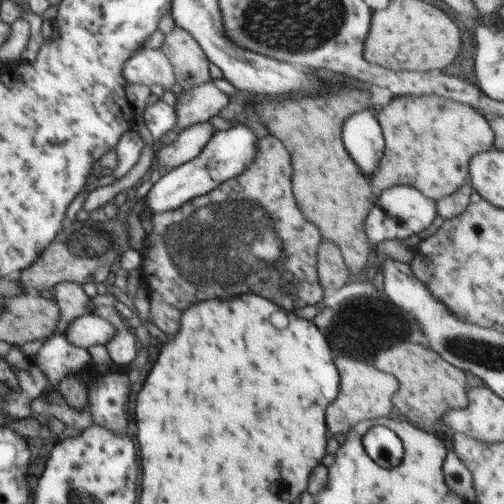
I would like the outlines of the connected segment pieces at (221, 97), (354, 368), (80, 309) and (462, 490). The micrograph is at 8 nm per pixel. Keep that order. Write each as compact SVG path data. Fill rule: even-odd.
M211 81L183 90L177 97L175 105L178 124L174 132L186 130L192 124L207 122L230 104L230 98Z
M336 356L334 364L340 372L340 394L326 410L326 424L330 432L346 434L364 420L384 419L389 416L400 386L394 376L378 372L378 368L374 368L372 364L364 364L346 356Z
M73 281L60 283L55 289L55 300L59 304L61 315L54 336L67 330L76 318L87 314L88 301L91 300L91 296L82 290L82 285Z
M454 451L448 452L443 464L444 478L449 489L470 503L476 500L470 471L465 467Z

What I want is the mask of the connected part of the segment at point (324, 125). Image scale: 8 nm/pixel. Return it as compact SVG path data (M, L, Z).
M336 84L330 92L322 92L318 96L300 96L300 98L284 98L284 100L262 100L256 104L256 112L266 124L266 128L284 142L286 150L292 158L292 193L304 218L314 224L323 240L328 240L340 250L349 276L357 276L366 271L366 263L370 252L375 250L370 236L364 232L364 220L374 208L378 193L372 188L369 178L356 166L352 156L348 154L342 140L342 124L356 112L369 108L371 92L368 88L352 86L352 84Z

